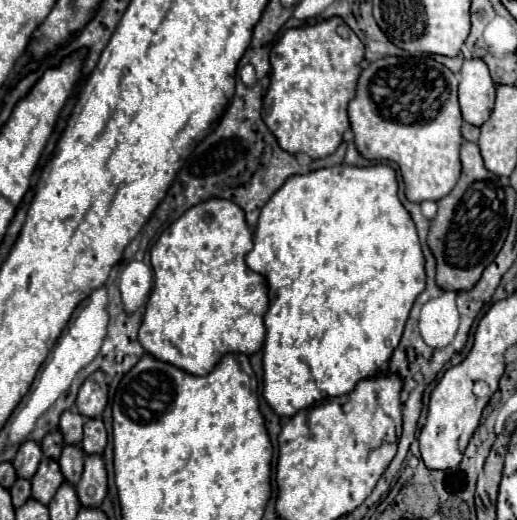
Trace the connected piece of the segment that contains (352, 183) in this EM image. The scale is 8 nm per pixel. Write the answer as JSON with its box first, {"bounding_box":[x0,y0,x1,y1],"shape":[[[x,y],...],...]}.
{"bounding_box":[245,164,425,416],"shape":[[[337,164],[331,168],[319,168],[307,174],[295,174],[285,180],[285,184],[269,198],[269,202],[263,206],[259,224],[253,238],[253,250],[245,256],[245,262],[251,270],[265,276],[269,284],[269,310],[265,312],[265,328],[267,338],[263,346],[263,396],[269,402],[269,406],[279,416],[293,416],[301,408],[309,408],[311,404],[317,404],[325,398],[343,396],[349,394],[355,384],[363,378],[369,378],[377,374],[379,370],[387,370],[387,362],[391,358],[391,352],[397,348],[405,322],[409,318],[409,310],[415,302],[415,298],[425,290],[425,258],[421,252],[421,244],[417,238],[417,230],[413,224],[411,214],[405,210],[405,206],[399,200],[399,186],[397,186],[397,174],[389,164],[373,164],[373,166],[349,166],[349,164]]]}

